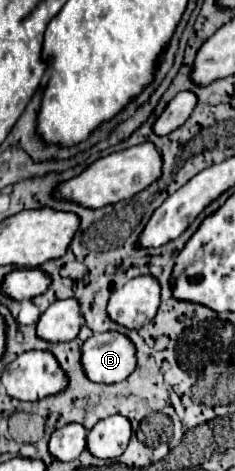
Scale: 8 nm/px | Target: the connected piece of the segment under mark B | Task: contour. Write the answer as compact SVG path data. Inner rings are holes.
M118 332L94 334L82 348L82 370L88 380L98 384L116 384L126 380L136 368L132 342Z

